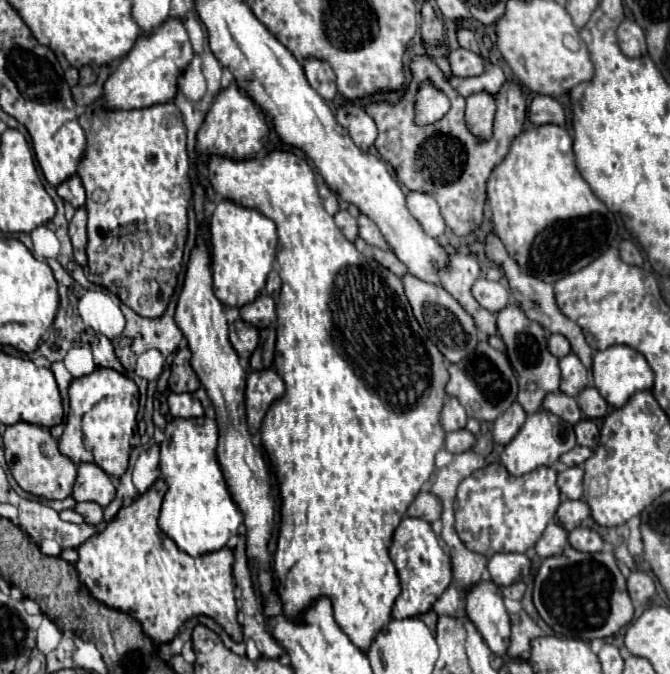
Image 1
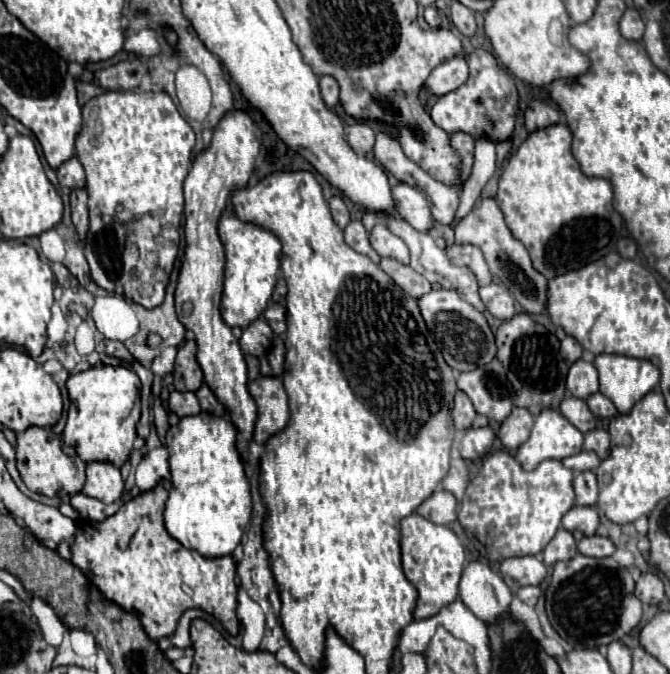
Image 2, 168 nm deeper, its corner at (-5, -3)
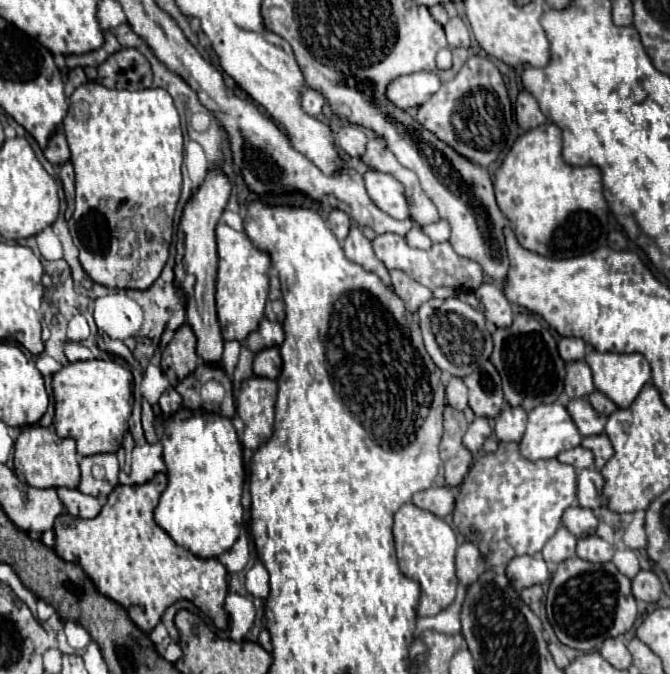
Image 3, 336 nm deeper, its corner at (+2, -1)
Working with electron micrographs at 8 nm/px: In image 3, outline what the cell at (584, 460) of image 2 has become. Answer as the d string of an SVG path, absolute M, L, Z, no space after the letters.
M576 446L572 450L560 452L558 460L564 462L564 464L572 464L576 468L576 472L594 466L594 454L590 450L586 450L586 448L582 448L582 446Z

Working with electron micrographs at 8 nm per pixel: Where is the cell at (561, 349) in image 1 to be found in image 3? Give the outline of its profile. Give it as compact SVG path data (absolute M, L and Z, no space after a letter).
M562 338L558 342L558 352L560 352L564 362L582 360L584 358L584 350L586 350L586 342L582 338Z

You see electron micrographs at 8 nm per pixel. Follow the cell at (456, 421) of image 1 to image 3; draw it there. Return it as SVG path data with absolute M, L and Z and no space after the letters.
M452 378L448 382L446 398L448 398L450 406L456 410L464 410L468 406L468 390L466 390L466 384L462 382L462 378Z

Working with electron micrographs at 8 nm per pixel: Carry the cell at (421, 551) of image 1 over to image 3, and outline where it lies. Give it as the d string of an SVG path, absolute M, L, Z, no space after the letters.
M406 502L394 516L394 538L396 538L400 572L422 586L418 616L434 616L442 612L446 606L450 606L450 602L454 602L458 588L458 578L454 568L454 554L458 542L454 530L444 518L438 518L428 510L422 510L412 502Z

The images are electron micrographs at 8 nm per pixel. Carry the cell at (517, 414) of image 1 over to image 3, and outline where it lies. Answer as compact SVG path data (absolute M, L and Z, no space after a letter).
M506 406L494 424L494 434L500 442L520 442L526 432L526 412L516 406Z

